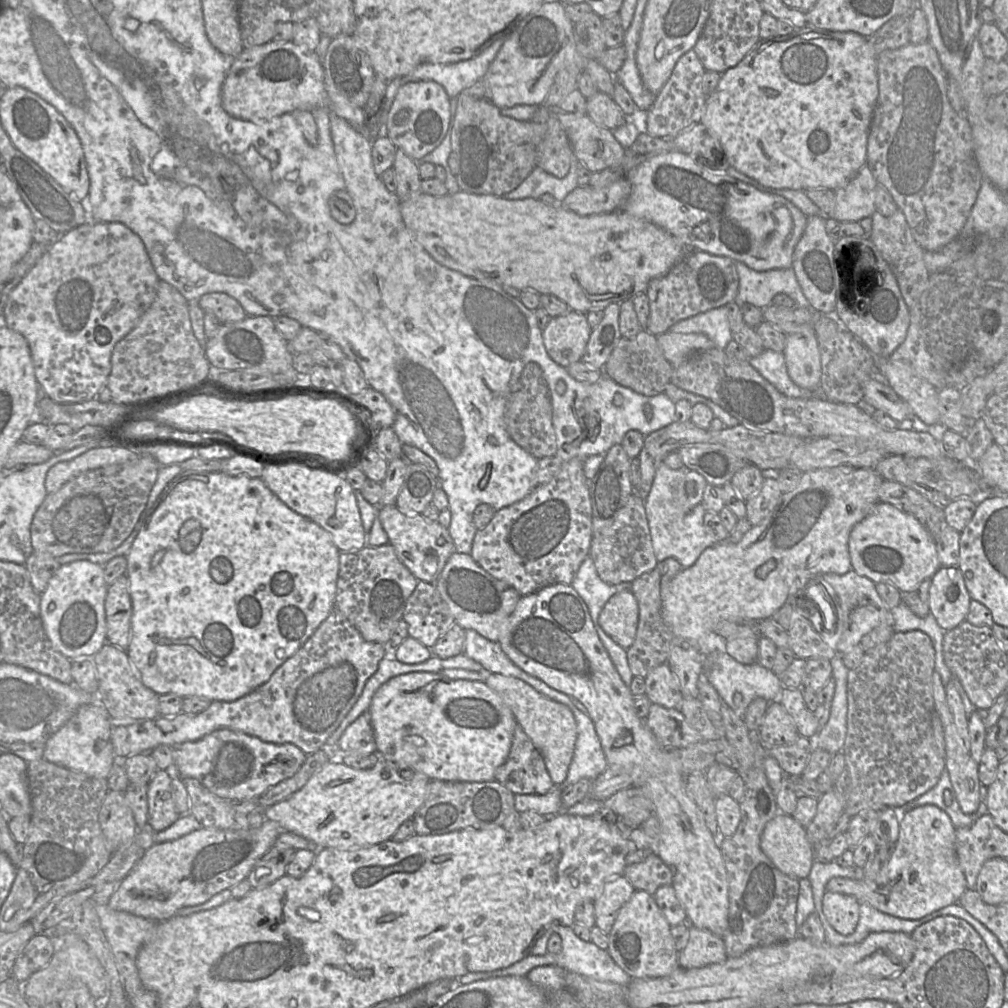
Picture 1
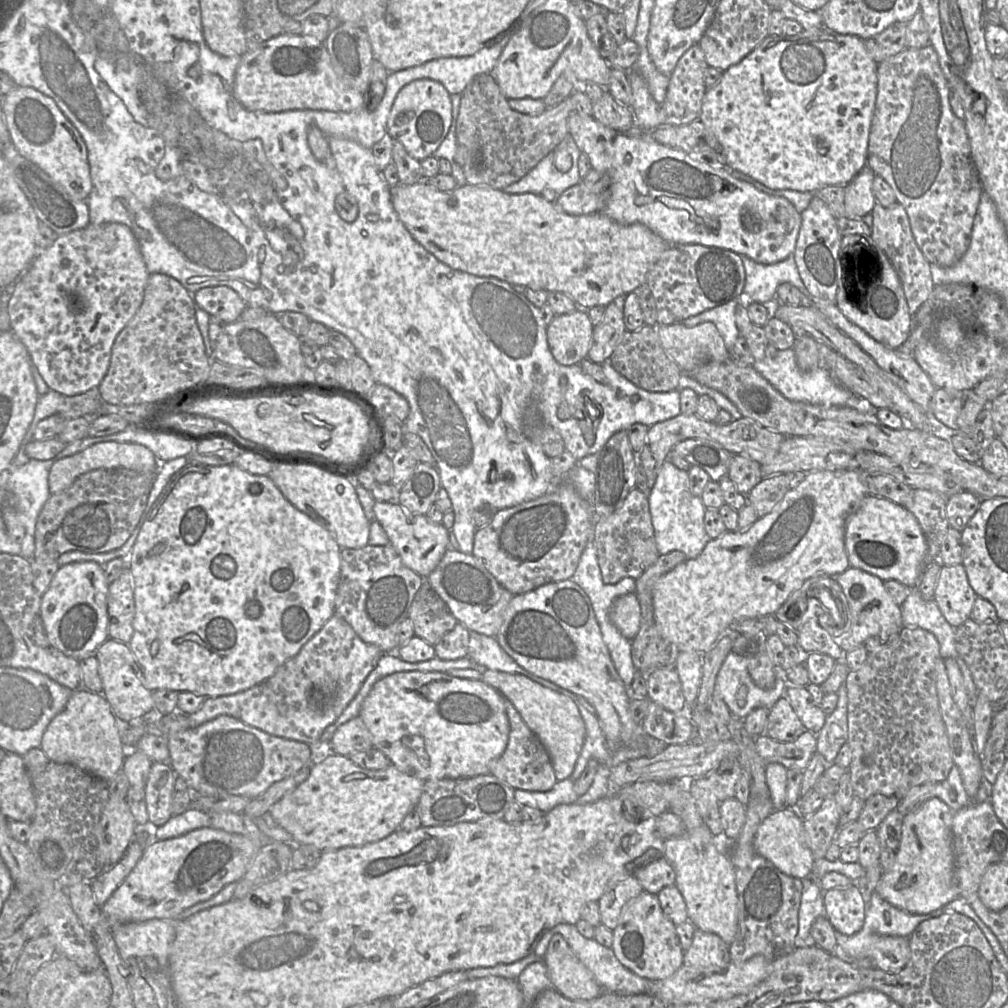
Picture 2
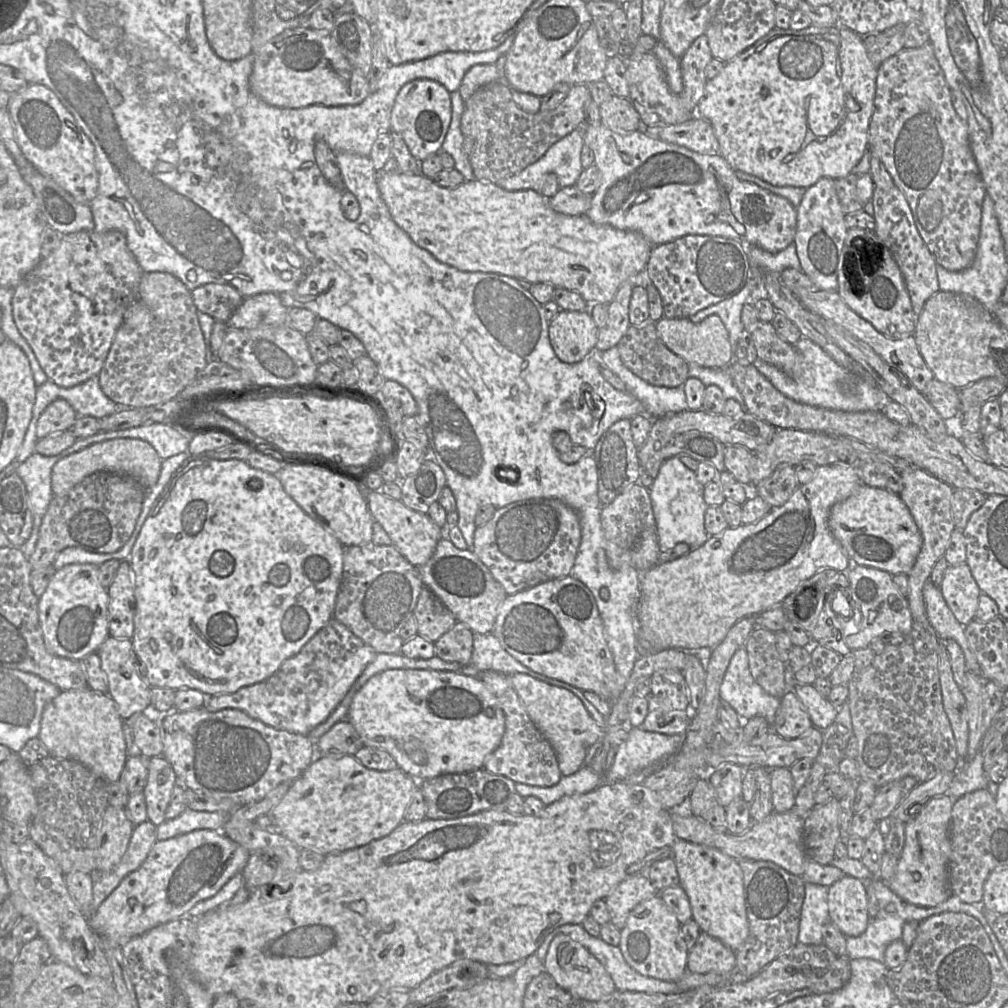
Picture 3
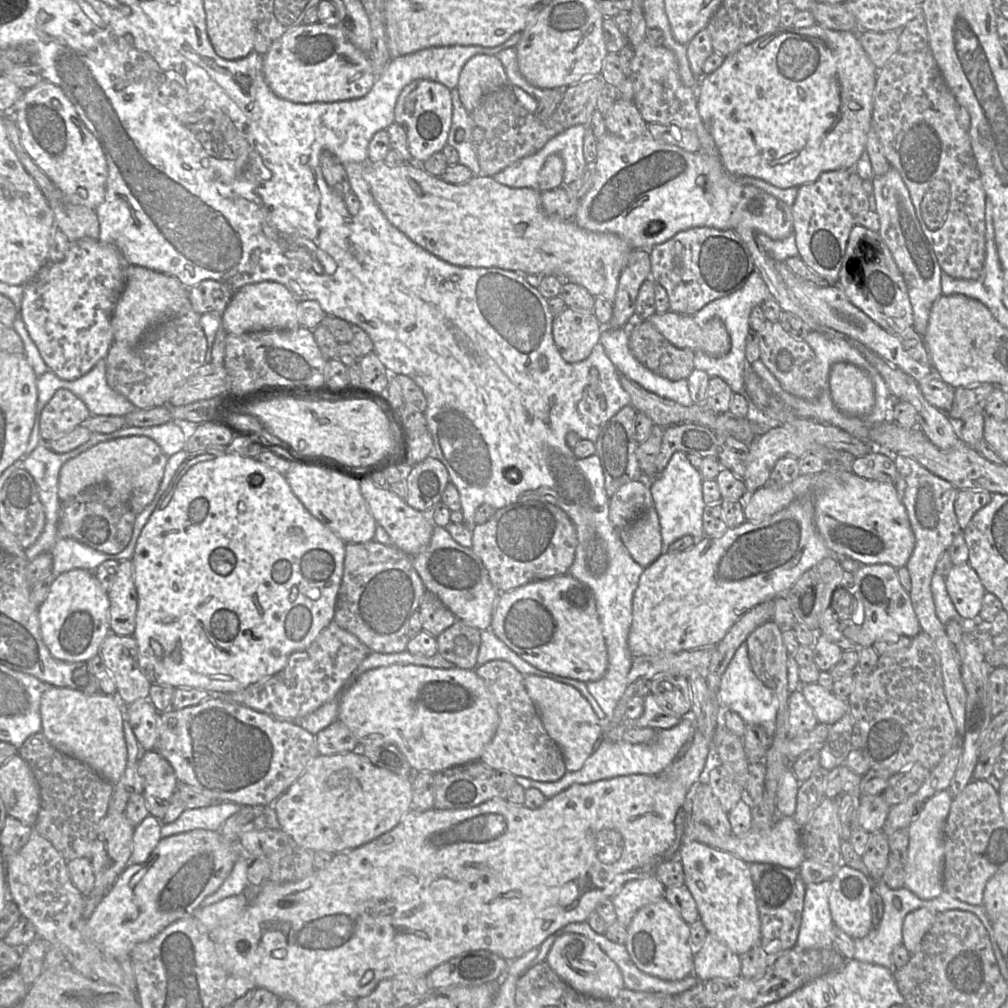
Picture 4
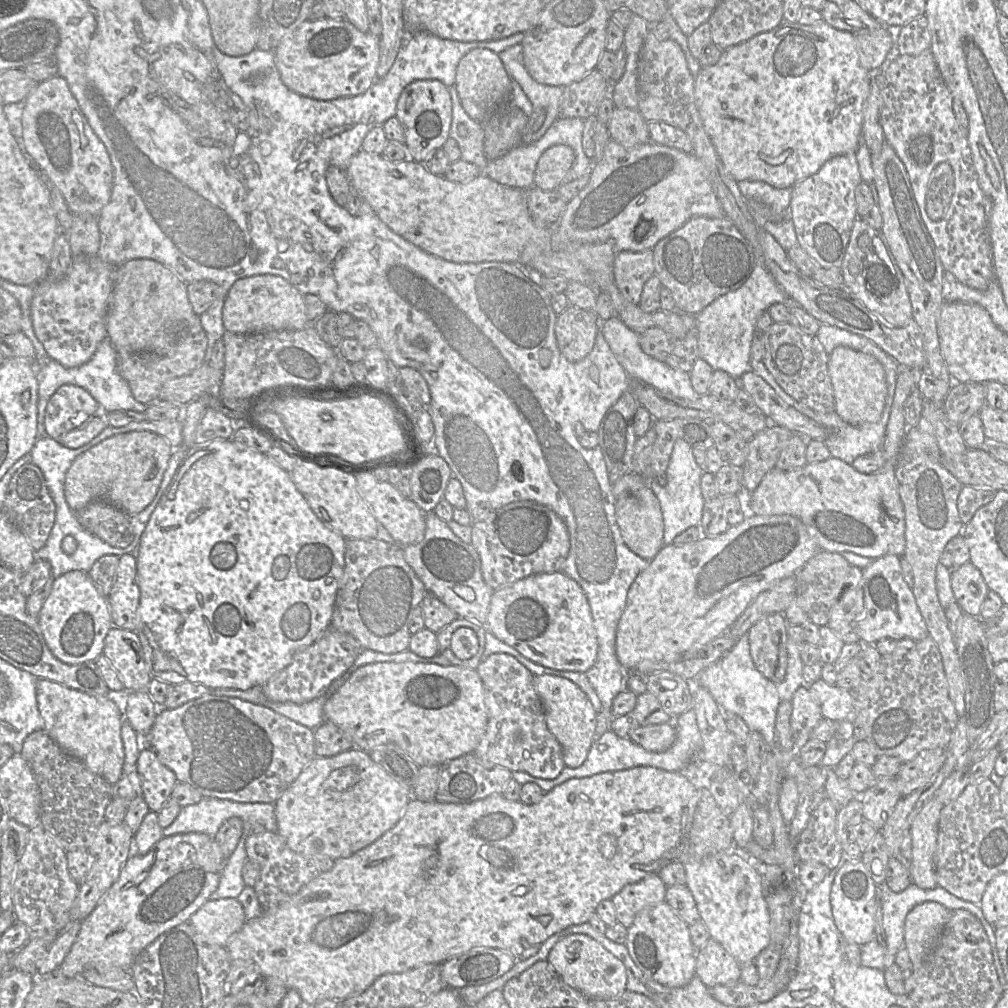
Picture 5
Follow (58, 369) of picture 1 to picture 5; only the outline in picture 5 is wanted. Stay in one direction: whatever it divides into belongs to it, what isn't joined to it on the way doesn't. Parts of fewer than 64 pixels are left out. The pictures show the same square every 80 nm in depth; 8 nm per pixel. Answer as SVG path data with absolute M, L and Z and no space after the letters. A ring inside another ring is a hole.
M74 256L66 274L60 278L44 278L34 285L30 313L34 333L48 357L64 367L86 363L107 337L106 317L112 292L112 274L116 267L105 264L99 257Z

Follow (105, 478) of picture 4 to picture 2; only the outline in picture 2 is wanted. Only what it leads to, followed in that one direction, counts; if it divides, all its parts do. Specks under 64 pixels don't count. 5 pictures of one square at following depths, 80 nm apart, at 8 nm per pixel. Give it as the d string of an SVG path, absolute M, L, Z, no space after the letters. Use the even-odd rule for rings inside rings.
M117 441L99 442L54 462L48 475L49 491L51 494L61 492L70 487L80 475L95 469L125 468L156 475L159 465L153 452L142 444Z

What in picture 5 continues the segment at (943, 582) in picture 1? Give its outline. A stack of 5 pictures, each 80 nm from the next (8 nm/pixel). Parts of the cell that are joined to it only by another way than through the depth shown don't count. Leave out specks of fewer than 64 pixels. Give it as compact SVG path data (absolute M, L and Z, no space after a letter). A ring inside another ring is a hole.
M970 561L952 569L951 586L955 600L964 614L980 617L989 588L980 572Z

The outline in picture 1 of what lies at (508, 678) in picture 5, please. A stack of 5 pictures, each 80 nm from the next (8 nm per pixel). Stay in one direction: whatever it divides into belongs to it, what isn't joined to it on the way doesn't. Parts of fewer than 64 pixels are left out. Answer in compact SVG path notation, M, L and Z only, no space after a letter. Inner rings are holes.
M519 724L507 760L496 769L494 778L515 795L545 795L556 786L541 753Z

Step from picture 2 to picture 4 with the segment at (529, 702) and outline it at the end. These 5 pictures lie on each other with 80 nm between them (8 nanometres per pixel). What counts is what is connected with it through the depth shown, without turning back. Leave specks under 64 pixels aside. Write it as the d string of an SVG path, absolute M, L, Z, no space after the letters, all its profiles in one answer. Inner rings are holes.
M524 675L524 685L545 730L562 752L566 771L580 770L593 753L594 744L602 731L601 720L590 703L575 687L548 677Z

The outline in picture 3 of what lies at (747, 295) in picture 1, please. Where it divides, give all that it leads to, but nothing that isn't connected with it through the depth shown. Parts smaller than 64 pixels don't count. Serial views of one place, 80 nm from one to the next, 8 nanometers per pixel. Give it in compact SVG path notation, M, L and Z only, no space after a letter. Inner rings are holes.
M795 243L784 250L771 253L753 244L742 244L750 267L757 267L764 272L781 273L786 268L801 269Z

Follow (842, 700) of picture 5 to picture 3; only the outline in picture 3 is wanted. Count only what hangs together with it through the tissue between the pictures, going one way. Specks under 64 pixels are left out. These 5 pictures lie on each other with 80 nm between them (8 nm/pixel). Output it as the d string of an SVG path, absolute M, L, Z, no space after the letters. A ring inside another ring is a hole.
M797 684L794 692L805 706L814 727L824 731L837 716L838 708L811 684Z

